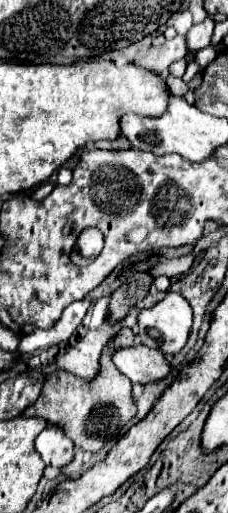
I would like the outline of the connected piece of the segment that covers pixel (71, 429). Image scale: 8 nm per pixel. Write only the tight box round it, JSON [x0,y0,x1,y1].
[23,328,137,454]

